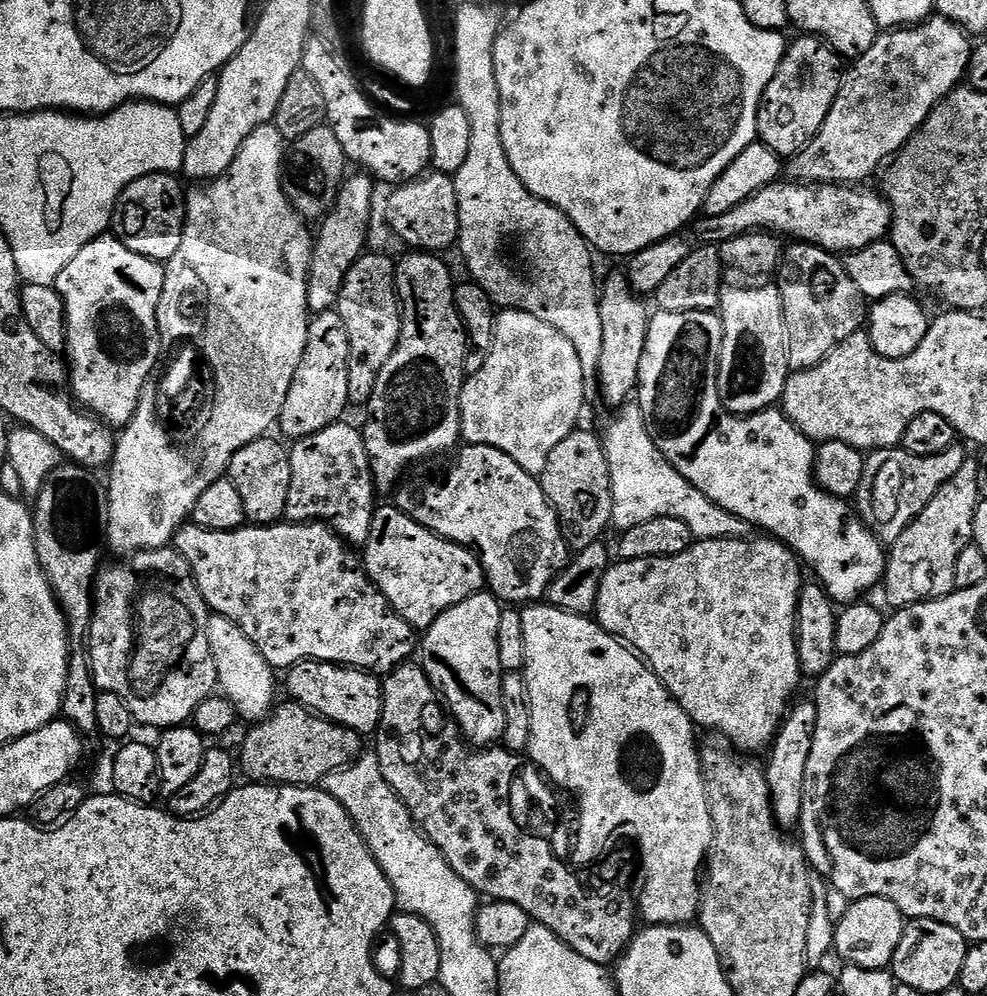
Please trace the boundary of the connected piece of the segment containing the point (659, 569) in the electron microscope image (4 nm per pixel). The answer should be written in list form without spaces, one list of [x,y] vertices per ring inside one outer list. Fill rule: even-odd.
[[[737,538],[734,540],[696,540],[682,554],[674,554],[666,558],[642,558],[641,560],[620,560],[609,567],[602,578],[602,586],[598,590],[598,602],[594,619],[601,628],[610,635],[628,645],[633,652],[639,654],[652,673],[666,686],[666,690],[682,706],[685,714],[692,719],[697,729],[709,728],[712,732],[721,732],[733,749],[741,753],[760,752],[771,749],[772,739],[788,714],[790,705],[797,699],[796,691],[800,688],[802,673],[798,646],[796,645],[796,615],[800,601],[800,589],[806,583],[806,577],[800,573],[801,561],[792,549],[787,548],[775,538]]]

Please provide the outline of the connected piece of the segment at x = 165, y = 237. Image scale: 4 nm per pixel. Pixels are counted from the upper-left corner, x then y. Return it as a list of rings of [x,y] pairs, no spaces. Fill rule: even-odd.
[[[155,172],[130,182],[130,186],[124,188],[116,203],[110,228],[126,250],[134,250],[134,254],[161,262],[167,262],[178,253],[188,217],[188,201],[186,191],[176,179],[167,172]]]

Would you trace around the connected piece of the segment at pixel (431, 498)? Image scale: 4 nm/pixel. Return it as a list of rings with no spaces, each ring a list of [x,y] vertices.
[[[468,444],[459,452],[444,488],[403,501],[404,511],[442,539],[473,549],[484,567],[487,587],[497,600],[508,606],[543,601],[552,579],[568,563],[570,549],[539,479],[494,446]]]

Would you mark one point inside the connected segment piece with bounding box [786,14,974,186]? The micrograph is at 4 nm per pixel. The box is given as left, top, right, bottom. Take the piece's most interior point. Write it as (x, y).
(888, 93)

